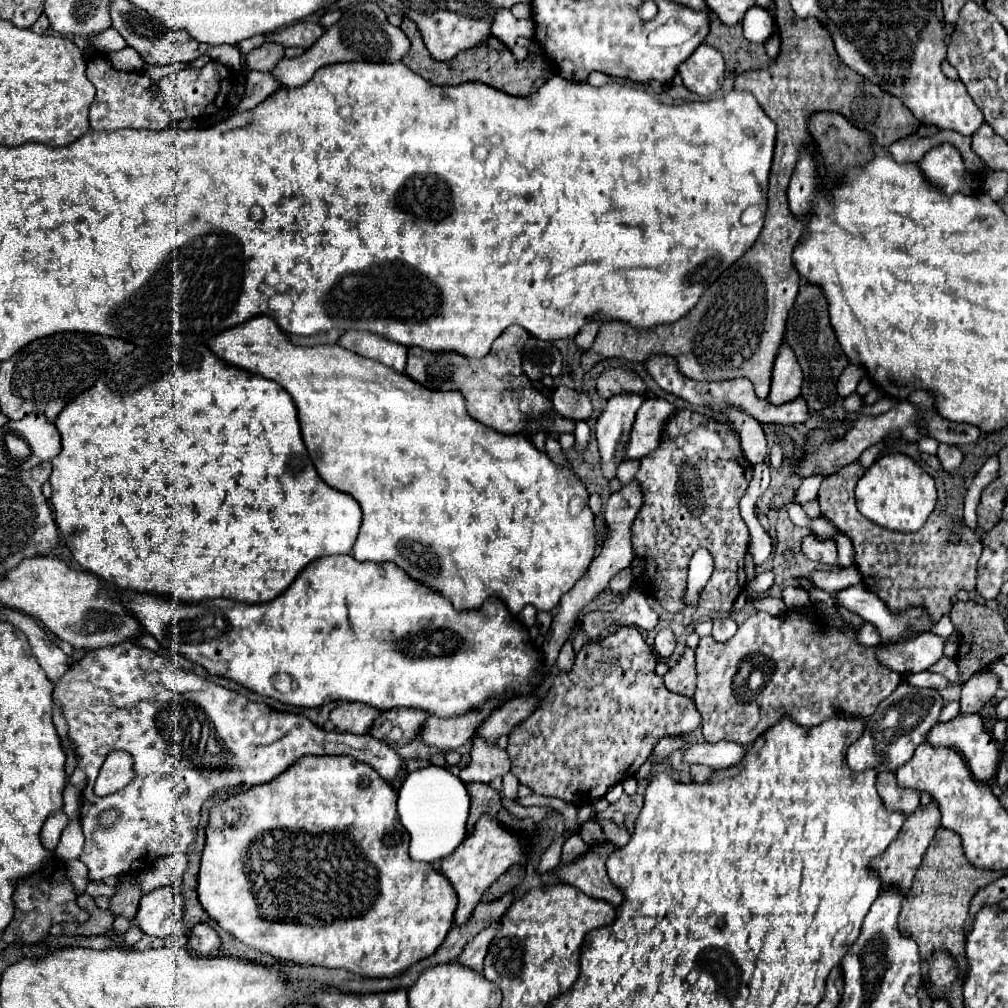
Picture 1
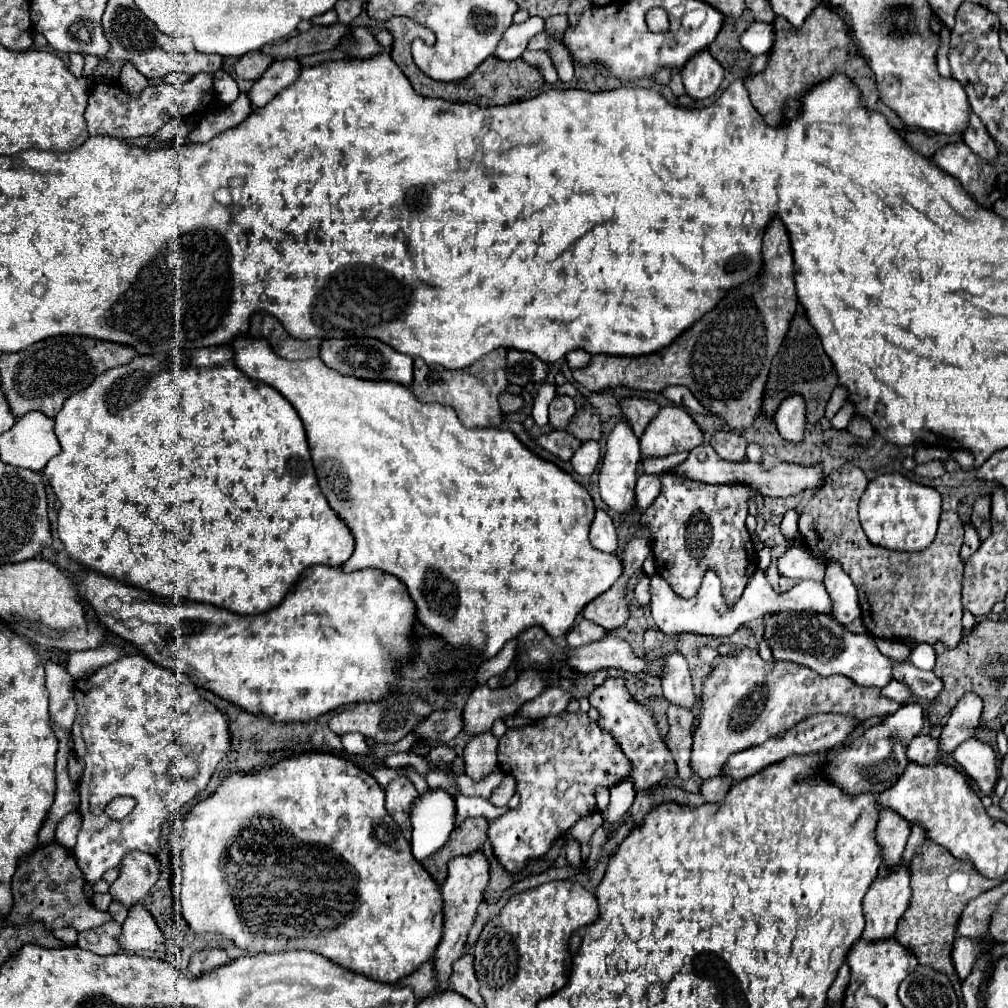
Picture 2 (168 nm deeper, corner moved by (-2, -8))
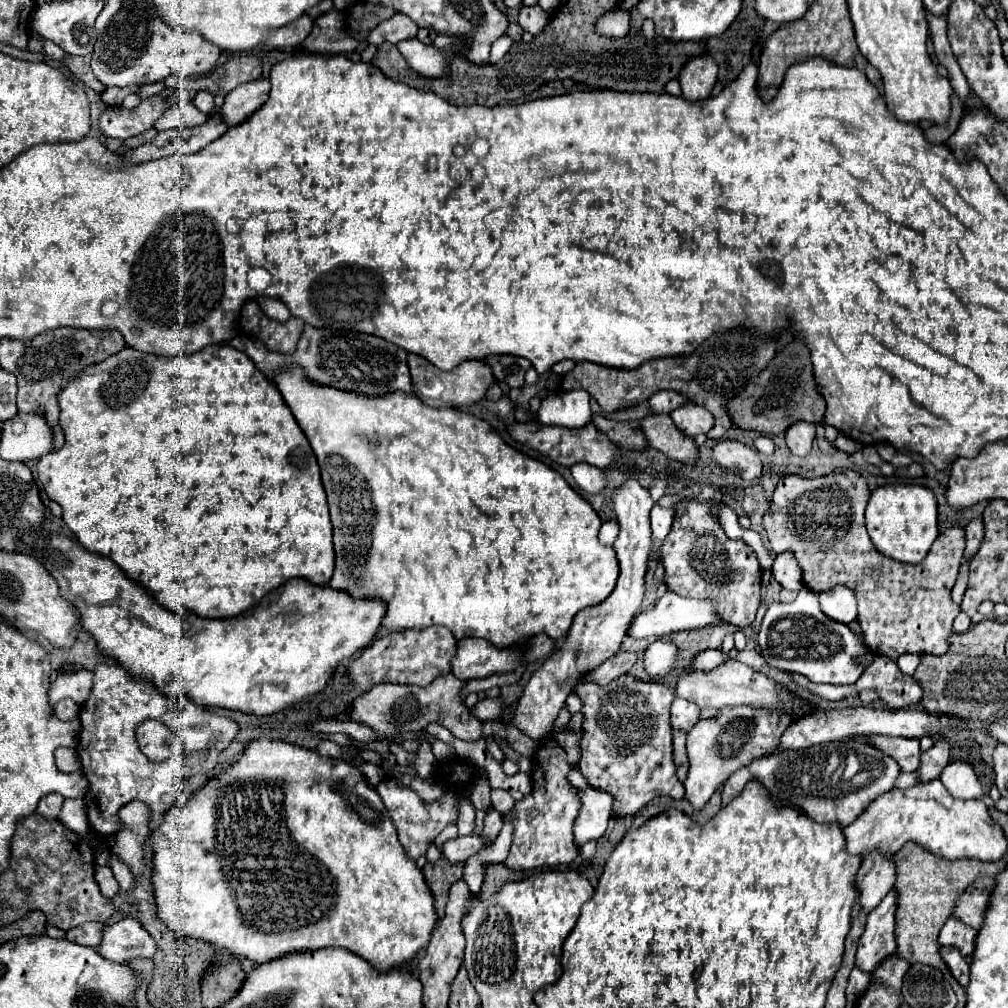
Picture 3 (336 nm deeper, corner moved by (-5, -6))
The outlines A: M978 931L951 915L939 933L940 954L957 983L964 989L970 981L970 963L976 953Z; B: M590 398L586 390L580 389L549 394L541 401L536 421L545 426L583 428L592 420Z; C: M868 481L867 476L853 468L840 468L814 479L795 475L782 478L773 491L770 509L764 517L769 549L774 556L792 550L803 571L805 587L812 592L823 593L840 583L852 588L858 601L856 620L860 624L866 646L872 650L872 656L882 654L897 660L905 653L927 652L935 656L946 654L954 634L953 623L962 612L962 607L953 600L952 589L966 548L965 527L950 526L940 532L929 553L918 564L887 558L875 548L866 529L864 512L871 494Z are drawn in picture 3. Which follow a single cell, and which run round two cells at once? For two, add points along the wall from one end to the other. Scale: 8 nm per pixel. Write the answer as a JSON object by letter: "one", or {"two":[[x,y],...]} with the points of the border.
{"A":{"two":[[941,947],[943,945],[953,945],[969,963]]},"B":"one","C":"one"}

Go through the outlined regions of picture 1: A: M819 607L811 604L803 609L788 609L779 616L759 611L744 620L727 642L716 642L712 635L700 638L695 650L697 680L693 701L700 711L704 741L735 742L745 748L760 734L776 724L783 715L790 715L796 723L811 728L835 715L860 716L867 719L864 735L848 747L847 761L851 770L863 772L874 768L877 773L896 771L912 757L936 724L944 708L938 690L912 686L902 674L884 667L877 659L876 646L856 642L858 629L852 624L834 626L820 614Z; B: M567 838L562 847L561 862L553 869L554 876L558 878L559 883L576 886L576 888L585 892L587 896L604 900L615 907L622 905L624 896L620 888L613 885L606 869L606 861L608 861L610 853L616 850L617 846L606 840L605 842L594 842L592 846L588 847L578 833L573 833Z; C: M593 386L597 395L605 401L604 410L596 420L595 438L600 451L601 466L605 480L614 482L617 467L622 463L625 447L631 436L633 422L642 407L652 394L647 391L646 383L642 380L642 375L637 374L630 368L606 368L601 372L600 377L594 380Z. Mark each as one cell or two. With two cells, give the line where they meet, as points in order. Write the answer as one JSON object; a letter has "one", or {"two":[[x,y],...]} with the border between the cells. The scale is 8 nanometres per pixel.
{"A":{"two":[[903,679],[884,699],[867,719]]},"B":{"two":[[589,847],[571,861],[561,861]]},"C":{"two":[[647,392],[616,393],[611,395],[606,401]]}}

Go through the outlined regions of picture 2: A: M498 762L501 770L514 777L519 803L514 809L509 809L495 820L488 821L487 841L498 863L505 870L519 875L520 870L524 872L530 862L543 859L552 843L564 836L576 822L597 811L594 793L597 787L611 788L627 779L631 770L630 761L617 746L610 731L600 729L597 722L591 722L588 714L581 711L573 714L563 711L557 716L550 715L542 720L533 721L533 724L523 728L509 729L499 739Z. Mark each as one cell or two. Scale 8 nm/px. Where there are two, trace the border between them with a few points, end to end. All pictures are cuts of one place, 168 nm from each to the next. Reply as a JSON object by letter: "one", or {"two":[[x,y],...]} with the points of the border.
{"A":"one"}

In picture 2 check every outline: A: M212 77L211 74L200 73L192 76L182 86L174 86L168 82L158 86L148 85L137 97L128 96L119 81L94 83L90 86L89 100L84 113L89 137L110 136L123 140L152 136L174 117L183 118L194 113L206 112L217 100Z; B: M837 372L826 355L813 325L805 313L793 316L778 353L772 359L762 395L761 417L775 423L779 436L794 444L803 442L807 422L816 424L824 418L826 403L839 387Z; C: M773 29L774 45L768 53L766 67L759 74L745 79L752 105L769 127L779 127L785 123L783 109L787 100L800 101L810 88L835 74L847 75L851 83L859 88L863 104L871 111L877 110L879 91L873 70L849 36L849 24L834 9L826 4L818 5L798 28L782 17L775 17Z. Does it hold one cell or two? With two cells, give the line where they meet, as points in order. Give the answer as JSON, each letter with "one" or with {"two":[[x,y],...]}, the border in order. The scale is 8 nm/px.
{"A":"one","B":{"two":[[772,421],[777,406],[786,397],[794,394],[803,400],[804,414],[807,421]]},"C":"one"}

